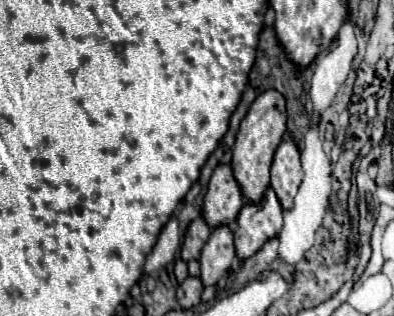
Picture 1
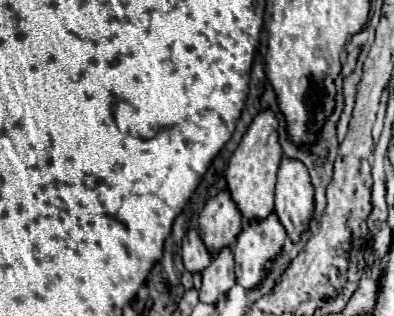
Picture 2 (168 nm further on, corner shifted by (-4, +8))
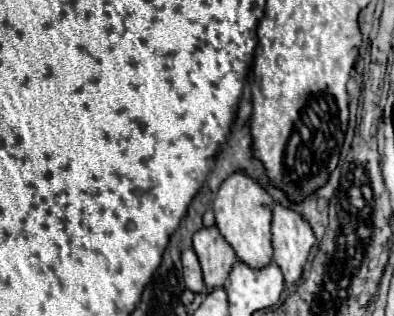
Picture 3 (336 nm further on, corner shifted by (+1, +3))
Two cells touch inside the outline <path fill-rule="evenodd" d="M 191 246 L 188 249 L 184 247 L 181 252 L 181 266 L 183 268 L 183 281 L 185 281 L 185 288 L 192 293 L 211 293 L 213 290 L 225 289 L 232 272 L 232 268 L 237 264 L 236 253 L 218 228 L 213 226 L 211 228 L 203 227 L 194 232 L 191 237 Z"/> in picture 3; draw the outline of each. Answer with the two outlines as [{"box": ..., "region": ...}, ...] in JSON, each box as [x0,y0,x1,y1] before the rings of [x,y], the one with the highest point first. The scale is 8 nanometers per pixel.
[{"box":[191,227,237,293],"region":[[[203,227],[194,232],[191,237],[191,246],[198,257],[205,283],[205,292],[211,293],[213,290],[225,289],[232,272],[232,268],[237,264],[236,253],[218,228]]]},{"box":[181,246,205,293],"region":[[[188,246],[188,249],[186,249],[186,247],[182,249],[181,266],[183,268],[183,281],[185,281],[185,288],[192,293],[205,292],[203,271],[192,246]]]}]

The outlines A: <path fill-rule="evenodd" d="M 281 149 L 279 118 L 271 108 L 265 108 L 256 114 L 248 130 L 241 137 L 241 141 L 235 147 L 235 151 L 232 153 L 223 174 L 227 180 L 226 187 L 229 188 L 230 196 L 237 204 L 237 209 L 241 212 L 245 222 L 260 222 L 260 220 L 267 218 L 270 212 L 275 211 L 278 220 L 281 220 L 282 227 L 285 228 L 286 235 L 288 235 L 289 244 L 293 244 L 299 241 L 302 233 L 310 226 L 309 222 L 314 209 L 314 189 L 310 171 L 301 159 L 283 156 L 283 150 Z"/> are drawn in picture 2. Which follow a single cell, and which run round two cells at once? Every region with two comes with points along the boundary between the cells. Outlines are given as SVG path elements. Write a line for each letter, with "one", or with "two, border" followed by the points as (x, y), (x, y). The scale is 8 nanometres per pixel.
A: two, border (282, 155), (276, 172), (273, 193), (274, 210)

